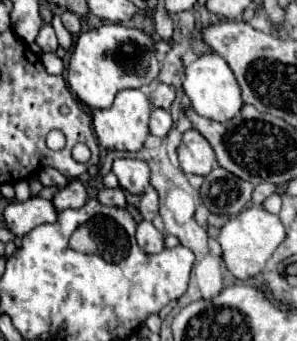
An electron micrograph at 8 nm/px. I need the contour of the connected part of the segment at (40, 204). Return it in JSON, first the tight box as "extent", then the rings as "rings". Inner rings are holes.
{"extent":[3,197,59,237],"rings":[[[31,197],[29,201],[23,201],[23,203],[9,203],[3,215],[5,215],[7,227],[17,237],[23,237],[29,231],[33,231],[37,225],[55,223],[59,217],[59,211],[55,211],[55,205],[49,199]]]}

